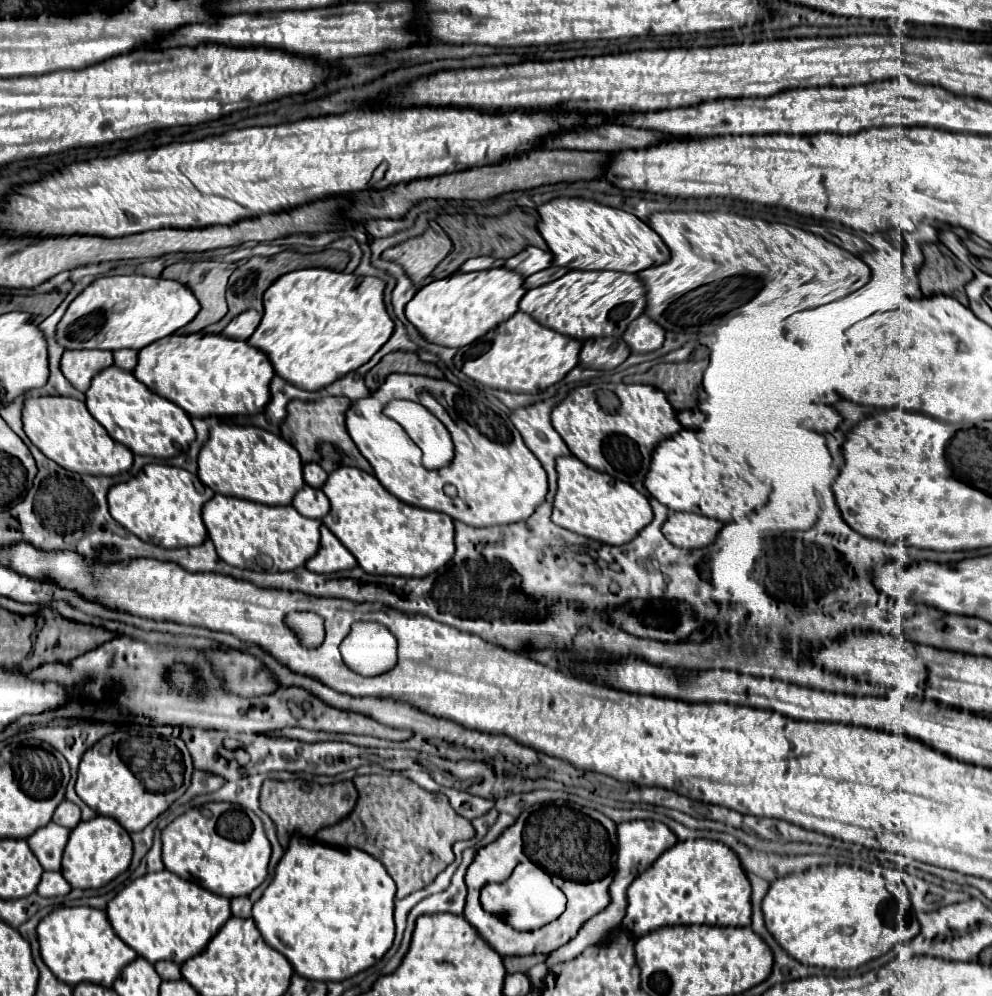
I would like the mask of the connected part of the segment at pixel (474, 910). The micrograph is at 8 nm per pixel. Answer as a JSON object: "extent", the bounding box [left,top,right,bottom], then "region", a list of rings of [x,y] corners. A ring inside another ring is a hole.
{"extent":[463,803,617,957],"region":[[[545,803],[529,807],[517,817],[517,821],[511,827],[503,831],[499,839],[477,851],[473,863],[465,873],[469,895],[463,917],[481,935],[481,939],[487,941],[501,957],[521,957],[531,953],[549,955],[557,947],[571,941],[587,919],[591,919],[609,905],[609,885],[613,881],[617,861],[615,849],[615,841],[609,837],[607,829],[599,821],[587,817],[583,811],[577,811],[571,805]],[[523,861],[531,861],[537,867],[543,867],[543,871],[551,875],[553,883],[567,895],[565,913],[561,913],[555,921],[537,931],[515,931],[503,921],[499,921],[499,917],[483,911],[479,903],[479,891],[483,885],[503,883],[505,877],[513,873],[517,863]]]}

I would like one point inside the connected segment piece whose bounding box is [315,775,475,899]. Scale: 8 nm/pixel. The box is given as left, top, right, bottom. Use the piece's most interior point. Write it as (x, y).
(410, 830)

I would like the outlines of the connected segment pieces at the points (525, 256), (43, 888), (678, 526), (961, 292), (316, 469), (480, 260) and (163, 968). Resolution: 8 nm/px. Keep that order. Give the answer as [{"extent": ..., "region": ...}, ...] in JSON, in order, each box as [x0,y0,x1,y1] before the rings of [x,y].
[{"extent":[503,247,553,277],"region":[[[525,247],[519,255],[505,259],[503,267],[511,269],[523,277],[529,277],[541,269],[547,269],[551,265],[551,259],[553,259],[551,251],[541,251],[537,247]]]},{"extent":[37,873,71,897],"region":[[[43,873],[41,883],[37,887],[37,893],[41,897],[59,897],[59,895],[67,895],[71,891],[71,885],[65,881],[65,877],[61,873]]]},{"extent":[661,513,721,549],"region":[[[671,513],[661,531],[667,537],[667,541],[671,541],[675,547],[695,549],[709,545],[717,537],[721,527],[721,521],[703,515]]]},{"extent":[919,243,973,305],"region":[[[943,243],[923,245],[925,263],[919,269],[919,283],[925,297],[931,295],[951,295],[959,303],[965,305],[965,283],[973,279],[969,267],[965,267]]]},{"extent":[303,463,327,489],"region":[[[307,463],[305,467],[303,467],[303,475],[305,475],[305,483],[307,485],[313,485],[315,489],[319,487],[323,487],[323,483],[325,483],[325,479],[327,479],[327,473],[319,467],[319,465],[315,465],[315,463]]]},{"extent":[459,257,503,273],"region":[[[471,257],[459,267],[459,271],[469,273],[469,271],[483,271],[483,269],[493,269],[493,267],[501,267],[501,265],[503,265],[503,261],[495,259],[495,257]]]},{"extent":[155,961,181,979],"region":[[[157,961],[155,971],[159,973],[161,979],[181,979],[181,969],[173,961]]]}]

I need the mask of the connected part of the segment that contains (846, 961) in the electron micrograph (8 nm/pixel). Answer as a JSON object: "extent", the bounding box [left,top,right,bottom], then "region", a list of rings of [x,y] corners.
{"extent":[763,865,919,971],"region":[[[845,865],[815,867],[773,881],[763,899],[763,917],[767,931],[791,957],[803,965],[833,971],[857,969],[919,933],[905,891],[891,893],[883,877]]]}

